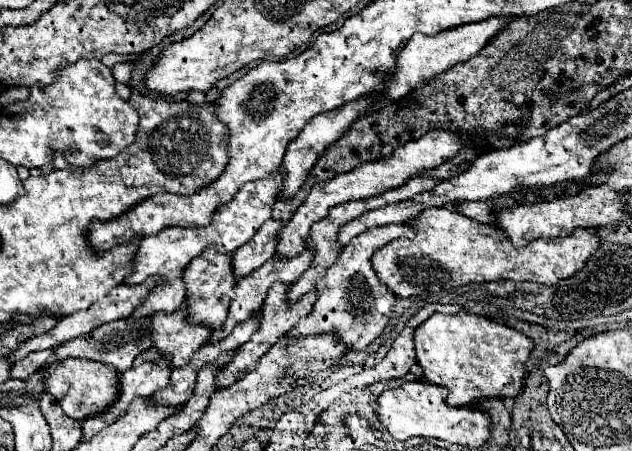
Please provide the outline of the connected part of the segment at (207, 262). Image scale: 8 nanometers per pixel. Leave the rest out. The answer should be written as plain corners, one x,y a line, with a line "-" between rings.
212,248
204,250
204,254
196,256
186,268
184,268
184,284
186,284
186,308
188,308
188,322
206,326
210,330
218,330
224,324
224,318
228,314
228,302
232,298
232,290
236,284
236,278
232,278
230,268
232,256
220,254

